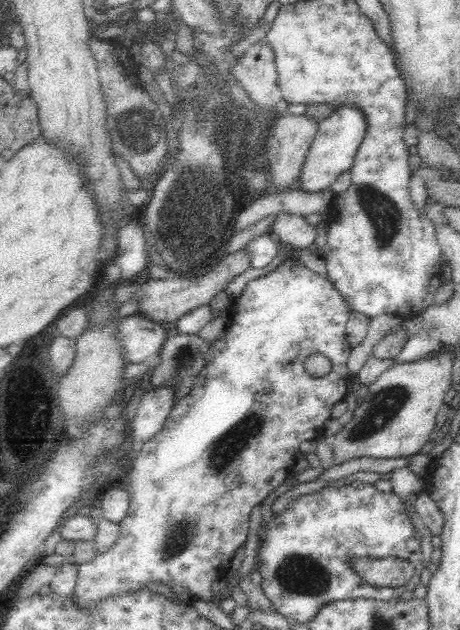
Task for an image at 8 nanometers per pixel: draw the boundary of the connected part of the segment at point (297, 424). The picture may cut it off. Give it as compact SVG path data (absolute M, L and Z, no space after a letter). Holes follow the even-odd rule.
M290 258L285 259L275 270L265 276L250 280L244 287L238 298L231 300L233 311L231 312L223 338L216 340L209 347L207 363L194 380L193 388L187 396L176 402L171 409L163 428L150 438L131 460L126 471L125 479L128 484L129 510L127 516L118 522L121 534L117 542L105 553L98 553L91 562L78 566L78 578L74 592L71 594L74 608L90 613L101 602L121 596L121 594L137 594L141 590L147 590L147 583L161 583L168 586L173 592L174 587L181 587L183 591L191 593L191 600L213 602L212 586L215 581L221 580L227 575L235 550L245 544L249 520L253 506L275 490L291 473L300 453L300 445L305 441L317 440L321 436L323 425L331 418L331 408L337 402L341 402L347 395L347 388L352 382L352 376L347 370L347 362L351 355L352 346L347 342L347 319L349 305L341 296L341 293L333 286L327 277L321 277L309 270L303 263ZM313 354L323 354L331 362L331 370L325 376L313 376L304 367L305 358Z

